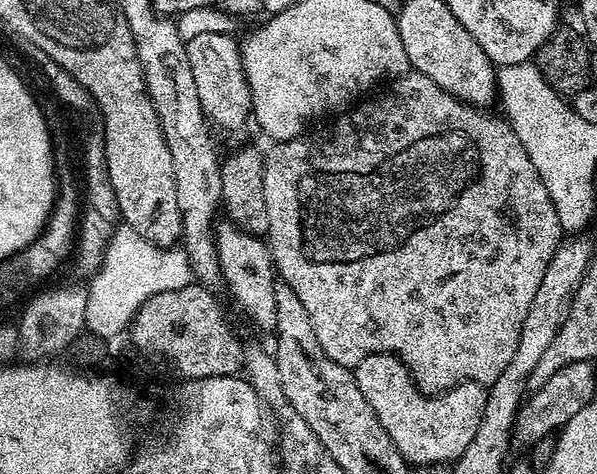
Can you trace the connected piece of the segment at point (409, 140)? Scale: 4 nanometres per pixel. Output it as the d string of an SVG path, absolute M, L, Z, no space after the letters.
M416 72L402 74L401 77L392 79L386 86L389 87L382 94L374 93L372 96L358 101L352 108L338 113L334 117L338 118L326 130L317 130L314 134L302 132L296 138L276 143L272 147L274 150L270 154L266 153L264 155L263 200L265 201L267 220L269 221L267 245L271 251L273 265L280 281L286 282L291 288L291 292L295 292L295 296L299 296L299 304L303 304L303 308L311 320L311 328L315 332L323 352L327 352L327 356L331 360L335 360L335 364L352 368L359 365L364 358L372 354L393 354L409 370L409 377L416 382L417 388L422 394L430 396L444 394L446 390L453 389L461 382L477 382L481 386L488 388L493 385L495 380L499 380L503 368L507 368L507 364L511 364L511 356L515 356L515 348L519 344L519 332L523 332L523 320L527 317L527 308L531 308L531 300L535 296L535 291L539 289L539 284L543 281L543 272L547 272L547 264L551 264L551 256L555 256L558 246L563 241L559 215L555 213L555 204L551 204L551 196L547 192L547 184L543 184L539 172L535 172L535 164L531 164L531 156L527 156L519 136L515 136L515 132L510 128L504 117L497 116L497 118L492 118L489 112L486 112L484 109L460 102L455 96L451 96L446 90L439 88L439 84L435 84L435 80L431 80L427 76Z

